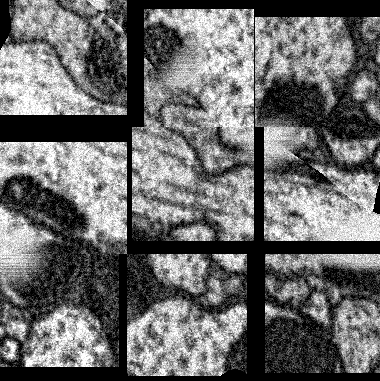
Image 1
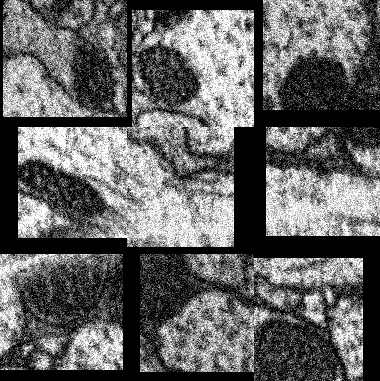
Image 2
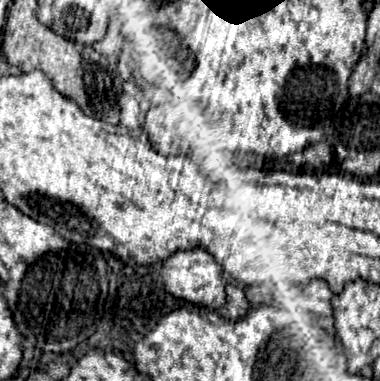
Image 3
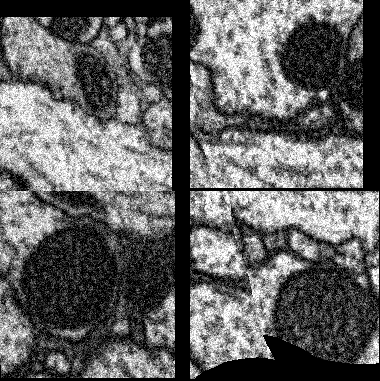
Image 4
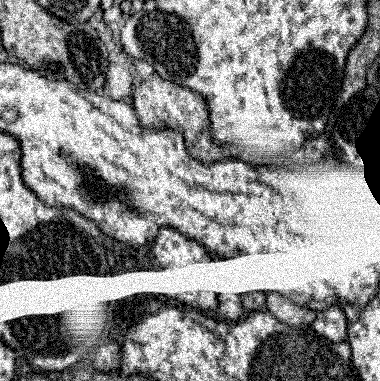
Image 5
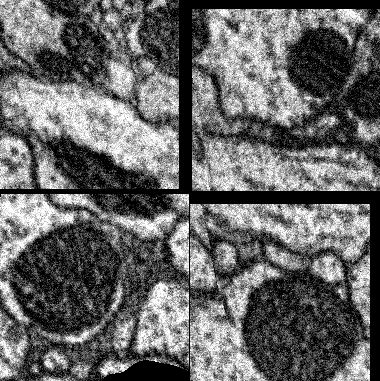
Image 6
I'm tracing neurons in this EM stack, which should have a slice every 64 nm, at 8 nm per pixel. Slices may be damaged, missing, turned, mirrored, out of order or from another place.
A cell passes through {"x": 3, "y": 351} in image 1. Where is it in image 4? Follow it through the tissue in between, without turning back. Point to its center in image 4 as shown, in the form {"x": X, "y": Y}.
{"x": 57, "y": 363}

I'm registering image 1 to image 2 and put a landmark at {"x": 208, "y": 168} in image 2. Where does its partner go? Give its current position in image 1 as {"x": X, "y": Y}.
{"x": 239, "y": 160}

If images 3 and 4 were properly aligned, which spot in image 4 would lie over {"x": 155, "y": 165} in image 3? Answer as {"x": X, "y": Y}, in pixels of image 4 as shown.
{"x": 158, "y": 161}

